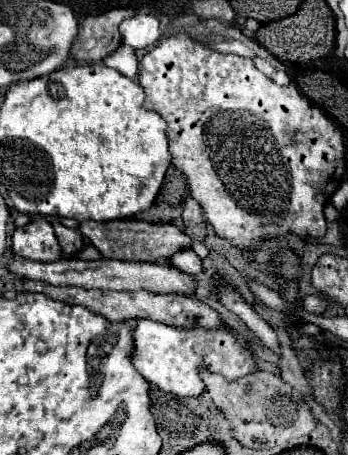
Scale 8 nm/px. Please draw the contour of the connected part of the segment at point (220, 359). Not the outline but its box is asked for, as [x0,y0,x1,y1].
[133,320,257,398]

